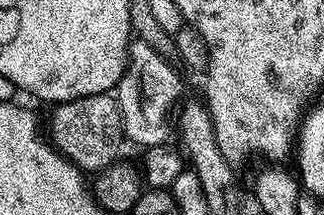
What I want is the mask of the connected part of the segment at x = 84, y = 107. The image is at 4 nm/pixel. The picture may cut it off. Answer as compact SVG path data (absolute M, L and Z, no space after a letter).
M112 94L92 95L56 104L52 108L53 120L47 123L51 142L65 158L70 159L82 172L96 173L118 162L121 143L125 139L125 126L121 110Z

